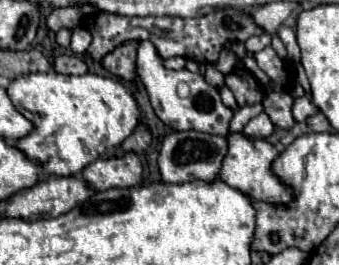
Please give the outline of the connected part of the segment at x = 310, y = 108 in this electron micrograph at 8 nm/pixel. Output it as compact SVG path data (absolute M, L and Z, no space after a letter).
M309 97L295 99L295 103L293 103L293 117L295 117L295 121L303 121L303 119L315 115L315 113L317 113L317 107L313 105L313 101Z

